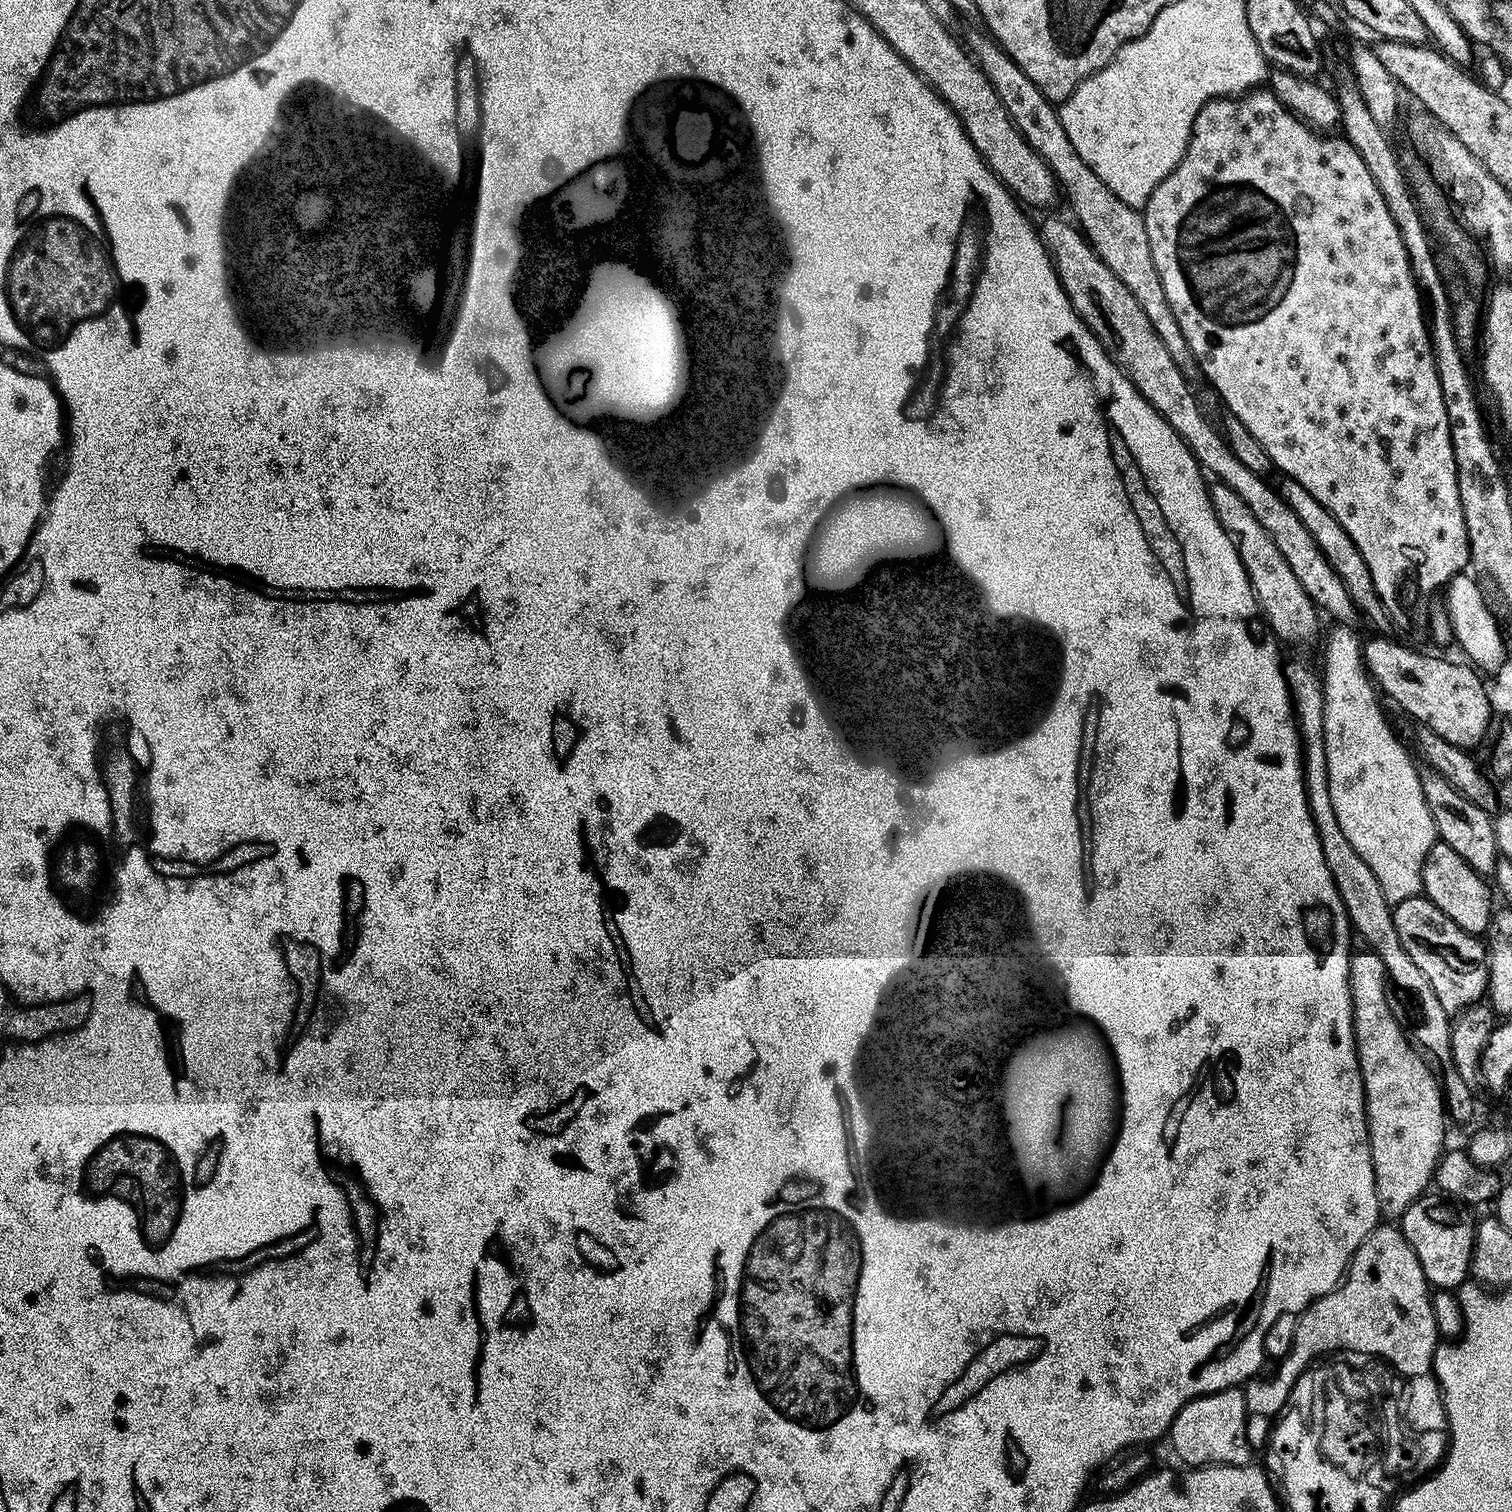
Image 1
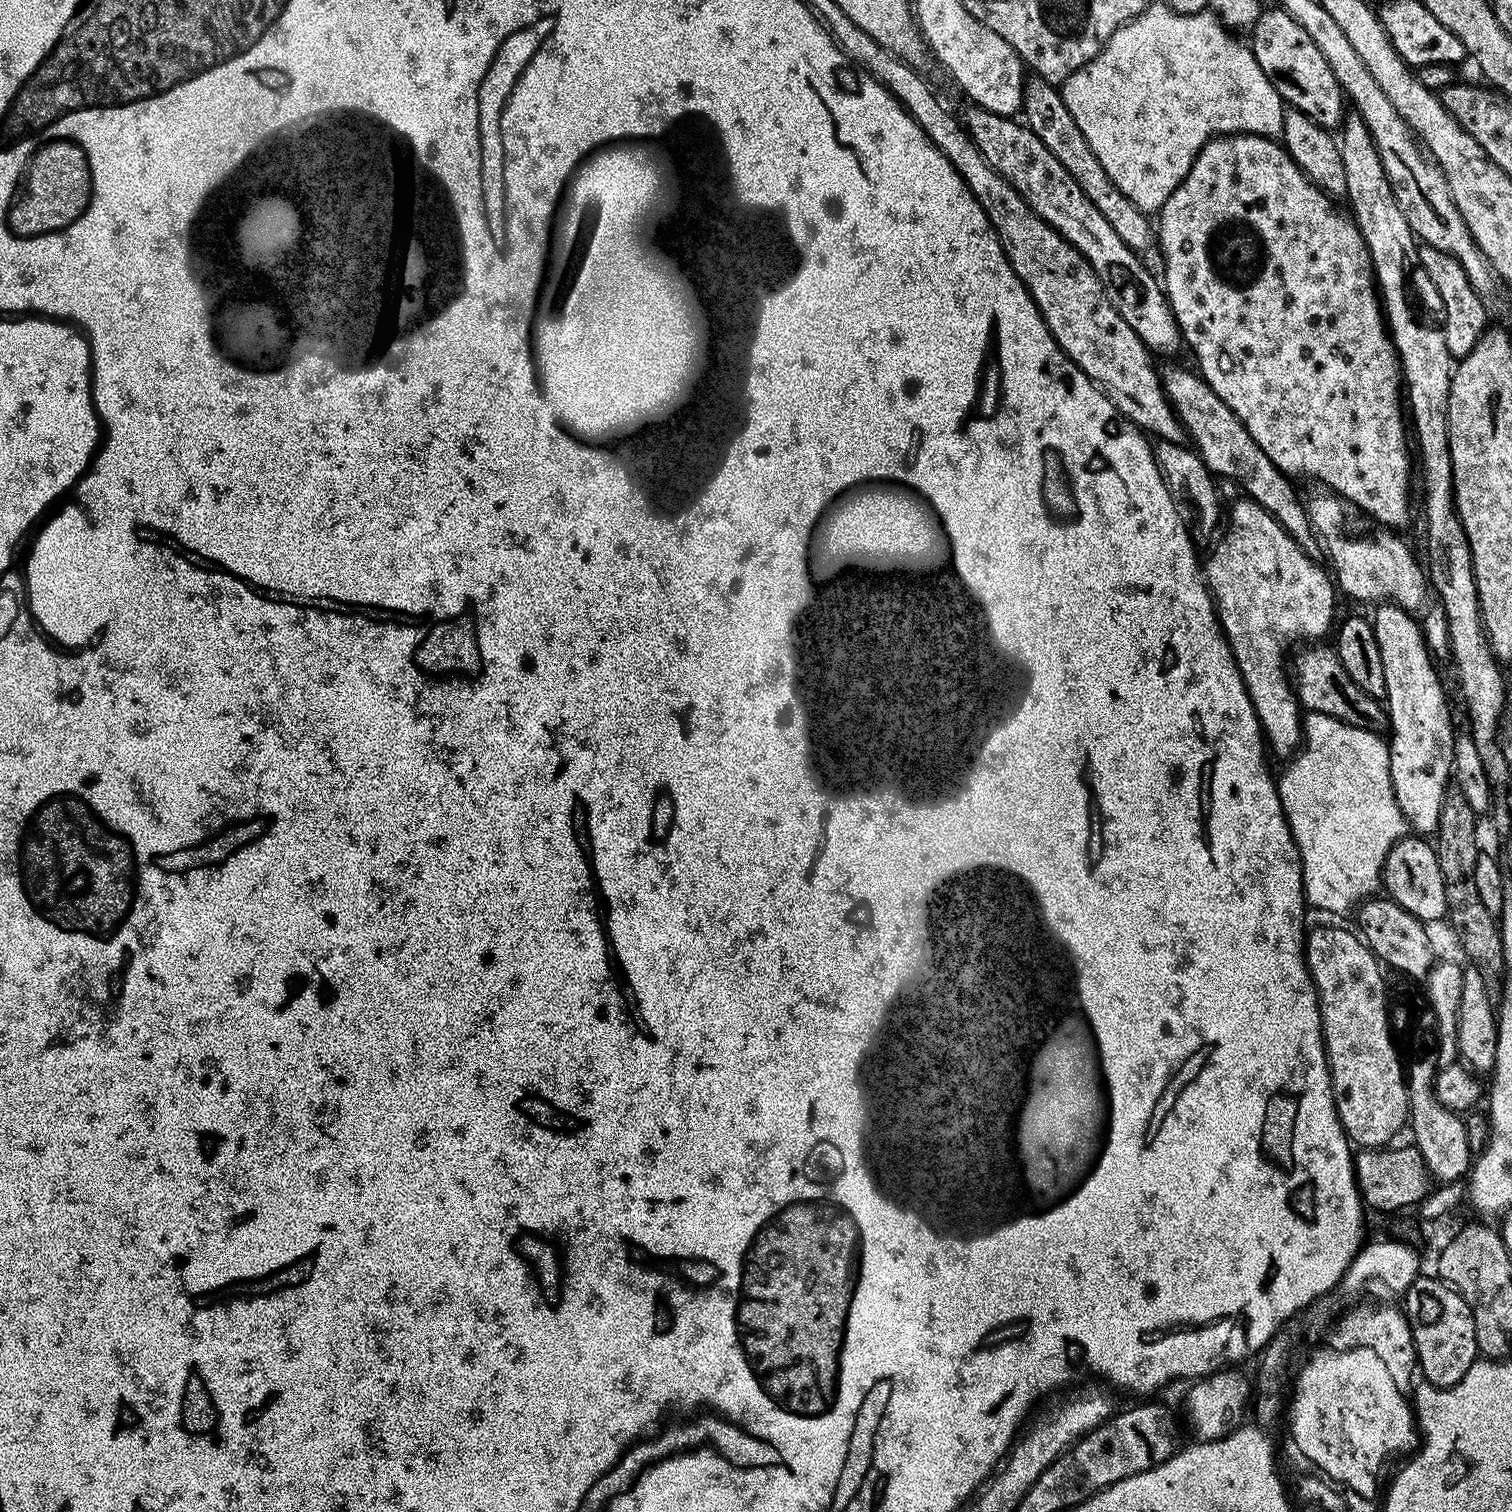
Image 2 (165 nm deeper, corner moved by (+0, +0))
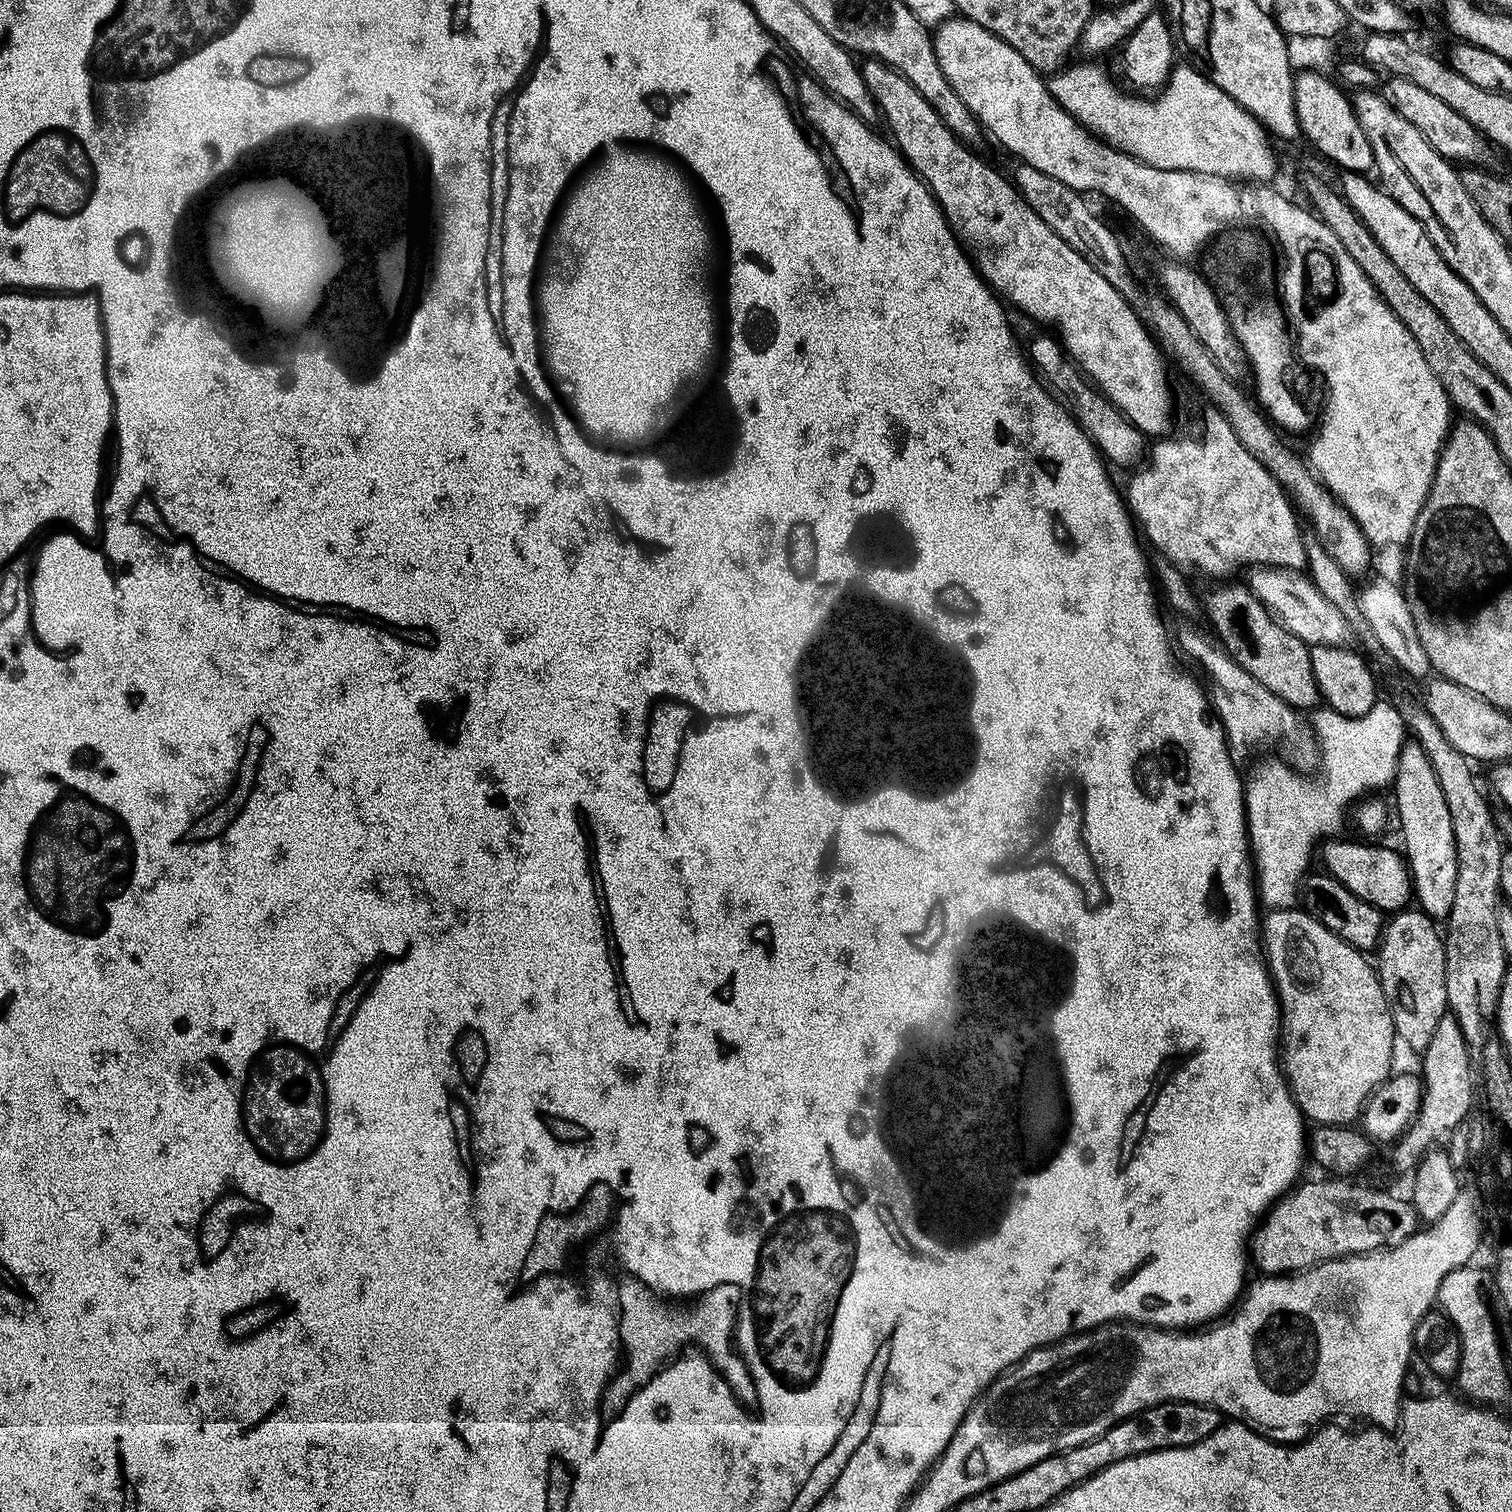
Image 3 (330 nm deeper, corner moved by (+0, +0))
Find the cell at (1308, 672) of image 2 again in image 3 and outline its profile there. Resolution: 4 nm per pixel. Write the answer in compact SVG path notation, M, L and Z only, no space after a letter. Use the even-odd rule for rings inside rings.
M1216 582L1202 596L1202 612L1216 631L1219 647L1250 674L1258 678L1270 694L1282 698L1297 710L1312 710L1321 703L1320 688L1314 678L1314 666L1310 666L1310 648L1302 638L1290 634L1279 620L1268 611L1268 607L1243 583Z

